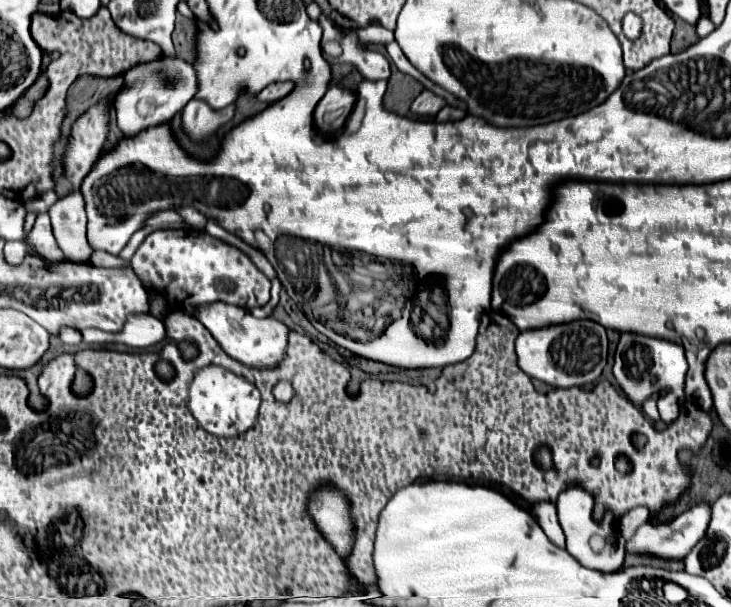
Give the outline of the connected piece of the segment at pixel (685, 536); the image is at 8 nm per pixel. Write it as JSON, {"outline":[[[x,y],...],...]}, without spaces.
{"outline":[[[700,501],[696,505],[692,505],[688,511],[680,513],[674,521],[670,523],[662,523],[658,527],[646,523],[642,525],[632,539],[628,539],[626,543],[626,549],[632,551],[632,553],[654,553],[654,555],[662,555],[666,559],[684,559],[684,555],[688,555],[690,547],[696,545],[704,535],[706,535],[706,529],[708,529],[708,523],[710,523],[710,505],[708,501]]]}

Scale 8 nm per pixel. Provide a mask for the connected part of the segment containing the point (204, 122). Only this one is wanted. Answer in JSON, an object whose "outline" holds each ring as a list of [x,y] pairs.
{"outline":[[[192,99],[184,107],[182,123],[184,131],[194,139],[206,139],[210,133],[214,133],[220,125],[230,121],[236,113],[236,103],[224,107],[222,111],[210,111],[210,105],[204,99]]]}

